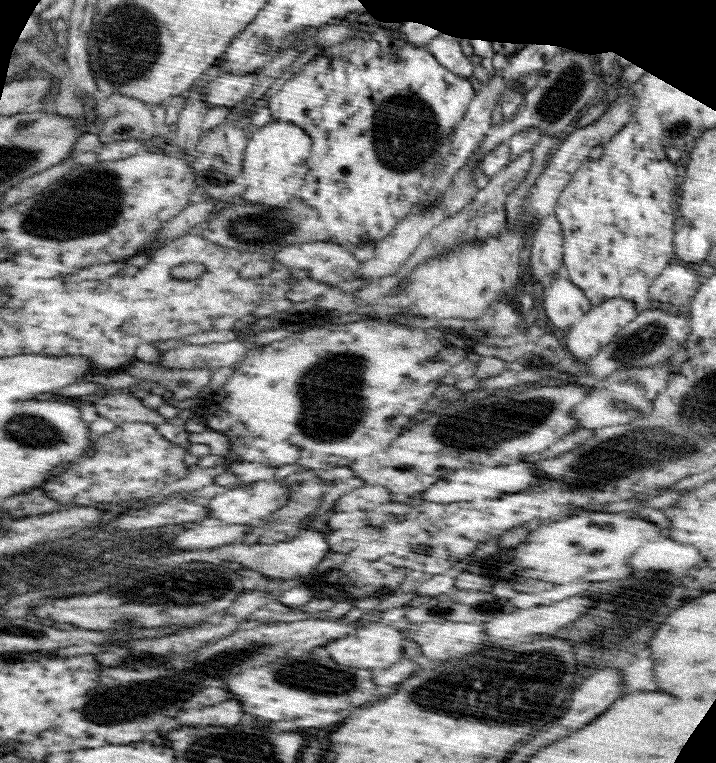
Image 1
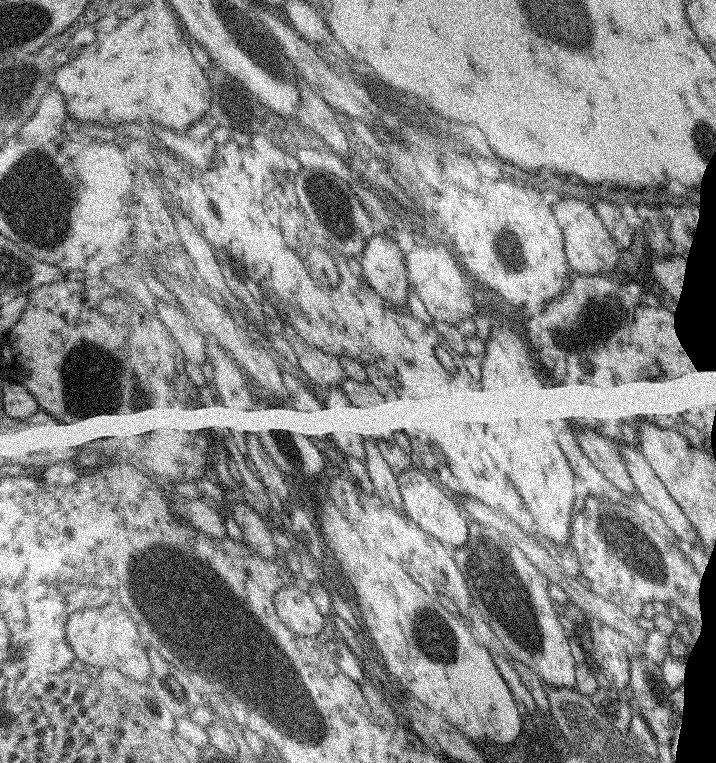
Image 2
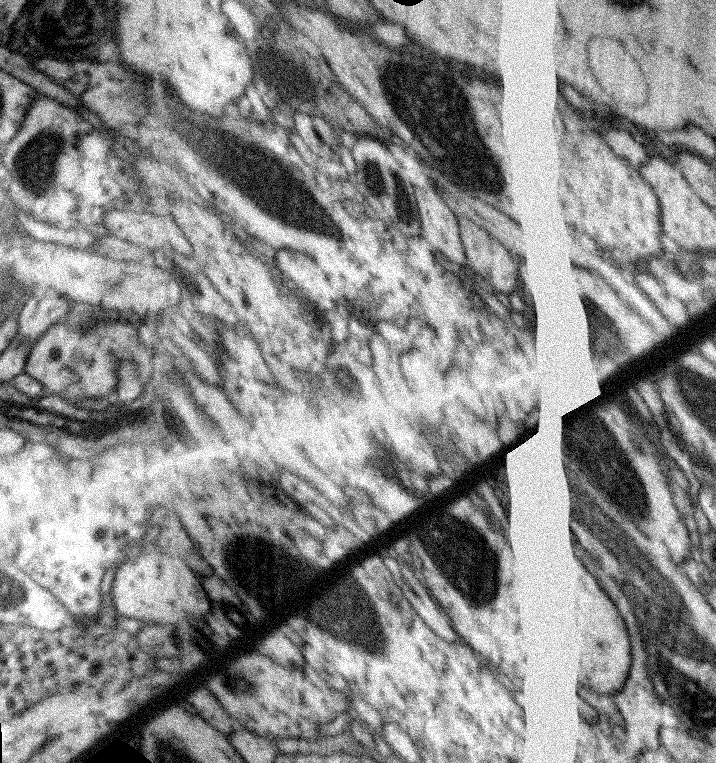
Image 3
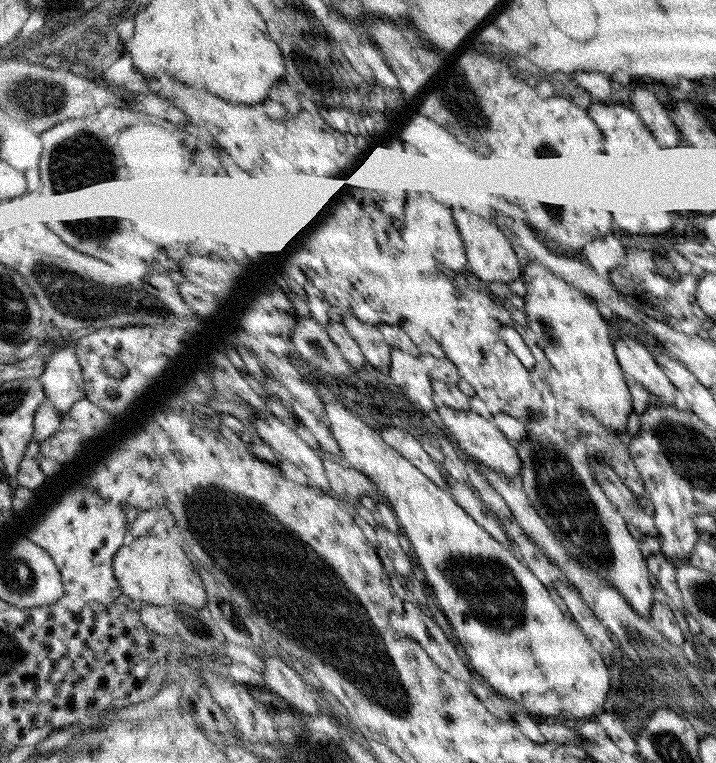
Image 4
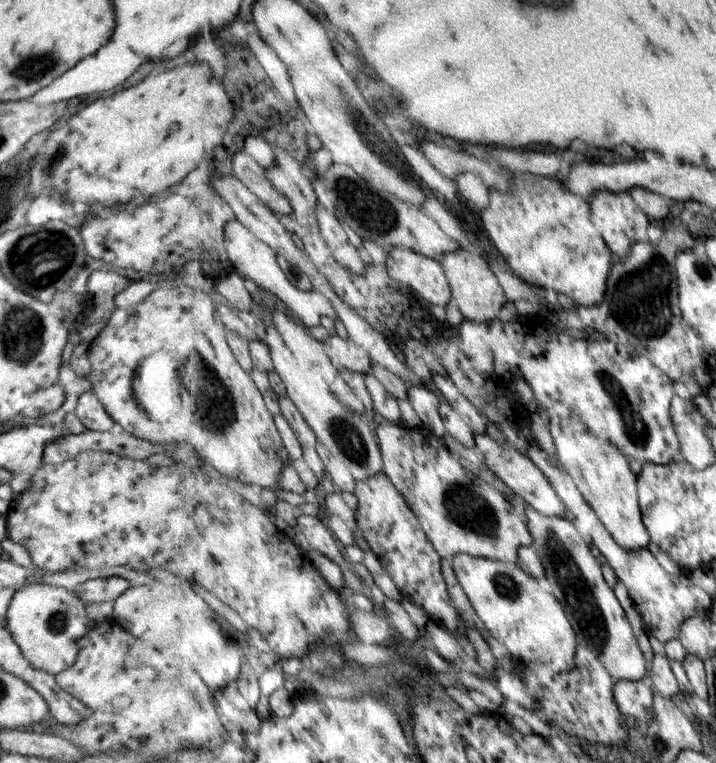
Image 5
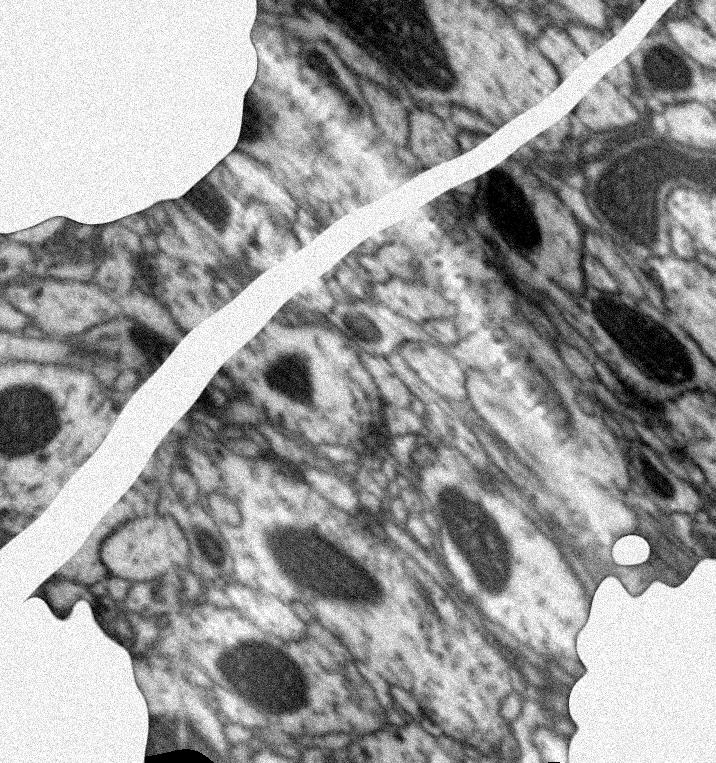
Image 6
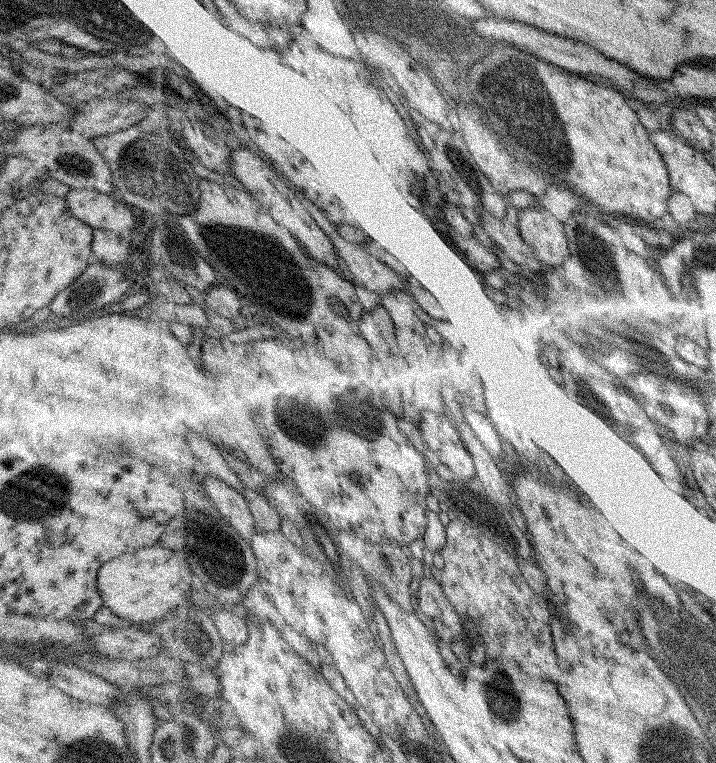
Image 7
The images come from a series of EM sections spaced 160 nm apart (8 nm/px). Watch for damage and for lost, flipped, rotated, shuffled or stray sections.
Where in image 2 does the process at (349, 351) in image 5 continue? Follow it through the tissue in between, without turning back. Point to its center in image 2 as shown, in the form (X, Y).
(367, 398)

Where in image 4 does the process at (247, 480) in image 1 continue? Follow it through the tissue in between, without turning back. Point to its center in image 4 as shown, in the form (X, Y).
(404, 441)

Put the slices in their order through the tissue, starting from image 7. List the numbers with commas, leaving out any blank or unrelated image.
7, 1, 6, 3, 4, 2, 5

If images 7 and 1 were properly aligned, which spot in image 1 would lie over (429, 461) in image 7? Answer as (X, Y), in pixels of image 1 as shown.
(246, 468)

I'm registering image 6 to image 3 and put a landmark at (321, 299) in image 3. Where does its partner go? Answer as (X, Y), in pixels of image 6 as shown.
(270, 211)

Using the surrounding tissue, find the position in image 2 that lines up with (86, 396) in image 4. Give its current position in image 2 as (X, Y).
(1, 376)

